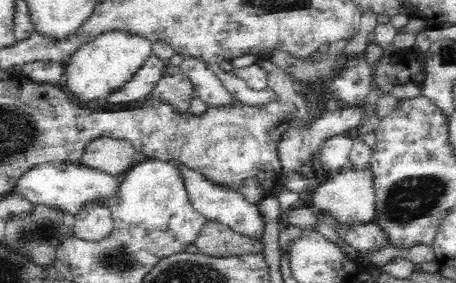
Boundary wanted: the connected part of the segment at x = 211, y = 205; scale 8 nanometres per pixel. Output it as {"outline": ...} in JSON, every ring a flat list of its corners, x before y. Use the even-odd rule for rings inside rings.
{"outline":[[171,159,170,161,176,171,182,177,182,183,186,189,186,194,198,212,202,212,208,218,208,221,218,221,226,224,234,231,249,234,260,238,263,236,263,229,265,228,265,221,257,205,250,204,244,201,244,197,236,191,232,191,222,185,210,182,204,175,192,170,189,166,184,165,180,159]]}

